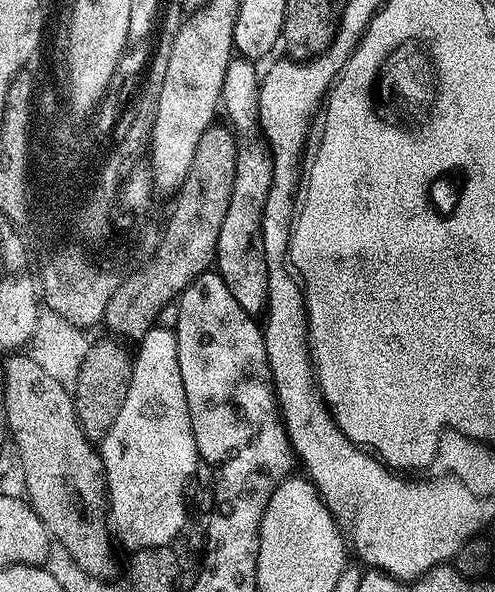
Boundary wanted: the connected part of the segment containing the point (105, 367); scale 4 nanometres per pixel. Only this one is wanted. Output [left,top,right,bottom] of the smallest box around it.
[74,337,134,441]

